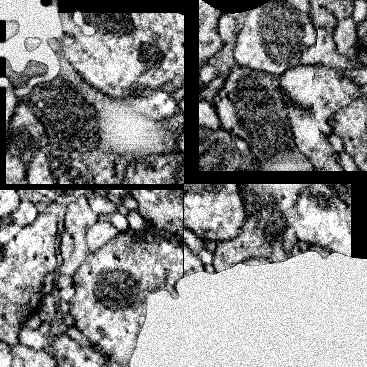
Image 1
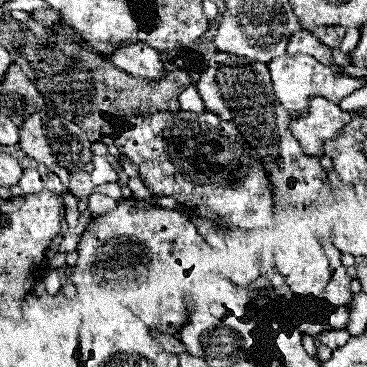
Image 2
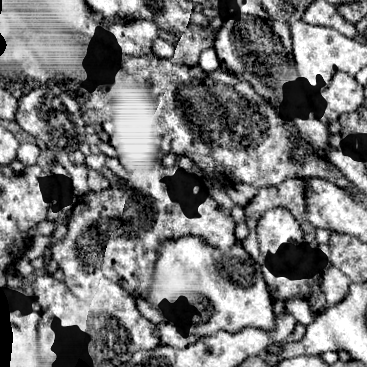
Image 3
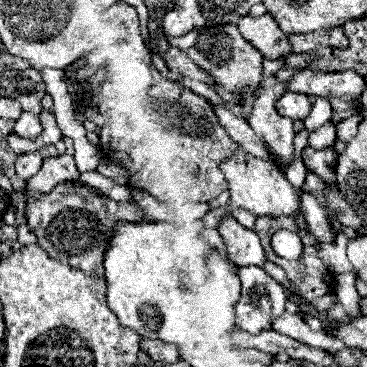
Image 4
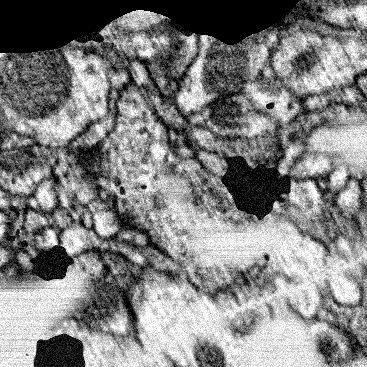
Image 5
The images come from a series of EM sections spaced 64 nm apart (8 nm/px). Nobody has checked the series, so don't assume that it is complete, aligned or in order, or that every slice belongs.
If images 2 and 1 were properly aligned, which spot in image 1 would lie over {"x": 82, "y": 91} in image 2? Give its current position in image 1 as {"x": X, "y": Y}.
{"x": 86, "y": 127}

